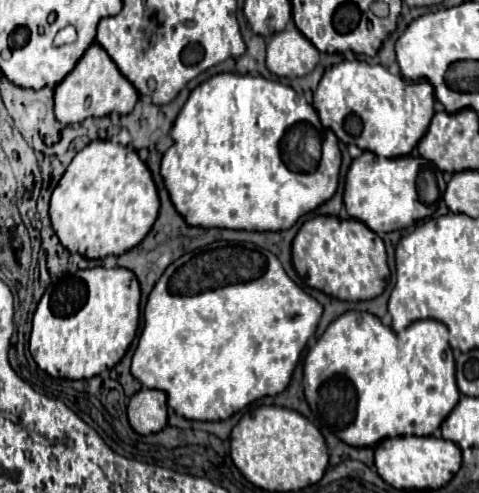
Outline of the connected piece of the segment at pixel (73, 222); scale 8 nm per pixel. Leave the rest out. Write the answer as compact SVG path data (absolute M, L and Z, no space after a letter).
M92 141L72 159L56 185L50 198L50 221L68 251L88 259L104 259L136 247L150 233L158 207L152 173L138 153L118 143Z

